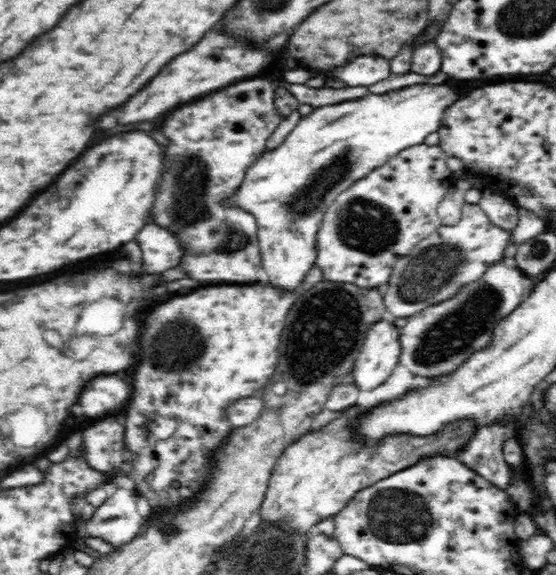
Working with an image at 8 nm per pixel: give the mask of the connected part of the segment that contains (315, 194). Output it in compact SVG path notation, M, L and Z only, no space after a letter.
M444 82L445 85L439 84L435 87L431 87L430 84L427 85L417 85L414 84L405 89L391 90L389 93L383 94L371 94L357 99L357 101L345 101L345 103L339 103L339 105L326 105L325 107L314 108L314 110L305 117L302 117L299 123L293 131L291 131L278 147L267 150L263 152L256 160L253 165L247 168L244 173L243 181L241 185L236 189L234 194L229 194L227 198L220 199L220 203L224 204L224 207L229 208L239 208L240 211L251 213L251 215L256 219L256 224L258 225L258 244L260 245L260 256L261 264L265 273L267 273L267 281L271 285L275 285L277 289L283 289L283 291L297 291L299 289L302 292L304 288L304 282L306 276L309 275L310 270L316 266L315 259L317 259L318 252L318 231L319 225L323 221L323 215L327 208L334 204L334 198L339 195L342 191L349 188L351 184L359 179L363 179L368 173L371 173L372 169L377 169L380 165L385 165L389 159L395 157L399 152L411 147L412 145L423 144L427 134L438 132L440 129L440 122L442 121L443 113L447 109L447 105L454 104L459 97L463 97L463 93L459 95L459 91L455 91L453 87L449 87L449 83Z

